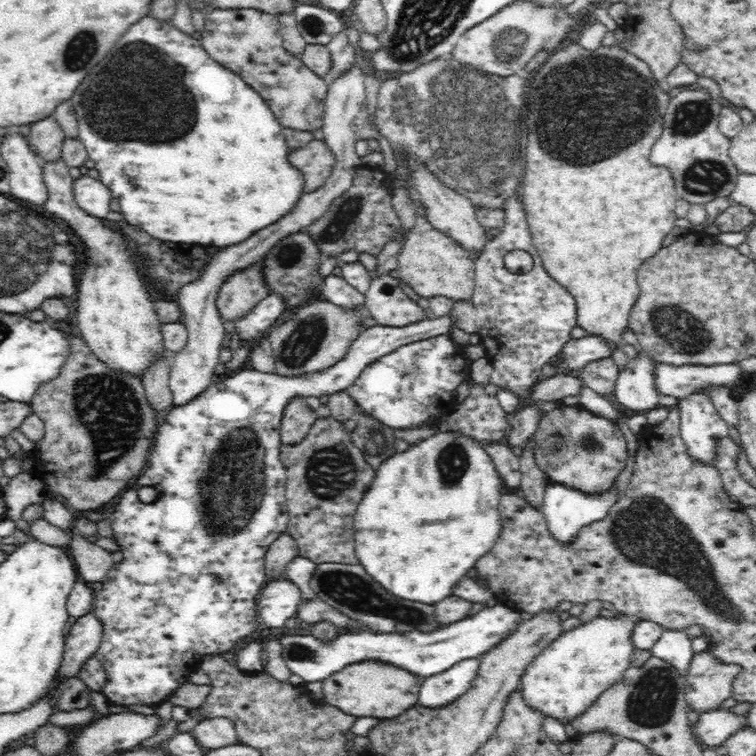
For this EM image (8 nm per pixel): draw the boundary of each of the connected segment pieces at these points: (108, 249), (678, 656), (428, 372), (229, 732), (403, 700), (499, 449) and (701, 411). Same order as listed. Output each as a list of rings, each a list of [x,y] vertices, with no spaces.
[[[62,160],[47,161],[42,163],[43,172],[43,182],[46,183],[47,188],[47,200],[44,204],[44,211],[52,218],[58,219],[60,223],[66,224],[66,227],[74,233],[76,239],[78,239],[79,246],[81,247],[82,256],[85,256],[85,262],[81,264],[81,270],[78,271],[78,288],[75,288],[76,293],[76,324],[80,328],[80,334],[84,338],[84,342],[88,347],[92,348],[92,354],[95,358],[100,358],[104,360],[108,366],[112,366],[111,370],[120,370],[125,372],[125,374],[130,374],[130,376],[137,376],[137,378],[143,378],[146,374],[146,370],[156,362],[156,360],[164,360],[164,358],[170,358],[169,350],[165,350],[164,339],[161,335],[161,324],[157,317],[154,309],[154,303],[149,300],[147,293],[147,288],[142,282],[142,276],[138,275],[138,263],[134,263],[134,255],[130,255],[130,247],[126,247],[126,239],[122,238],[122,233],[115,230],[114,224],[108,224],[106,220],[102,218],[96,218],[88,214],[88,212],[83,211],[82,208],[78,206],[78,203],[74,200],[74,178],[70,175],[70,167]]]
[[[664,629],[658,640],[653,642],[650,651],[659,659],[674,665],[682,673],[682,676],[685,675],[690,659],[695,653],[690,636],[685,629],[680,631]]]
[[[438,335],[402,344],[387,355],[366,366],[345,393],[355,402],[361,414],[395,430],[414,428],[412,410],[448,402],[462,381],[470,379],[471,364],[462,358],[463,346],[448,335]]]
[[[226,718],[198,721],[190,733],[191,737],[206,751],[237,743],[235,725],[232,720]]]
[[[363,660],[347,664],[338,672],[329,674],[322,682],[322,701],[338,707],[339,711],[357,717],[389,720],[409,710],[418,702],[422,678],[388,661]]]
[[[481,442],[497,466],[498,475],[502,477],[503,484],[509,491],[516,491],[521,486],[522,472],[520,460],[505,444],[497,442]]]
[[[691,393],[690,398],[683,397],[680,402],[679,418],[681,440],[685,442],[690,458],[701,462],[701,464],[714,466],[719,458],[717,456],[719,443],[728,436],[729,425],[717,413],[710,396]]]

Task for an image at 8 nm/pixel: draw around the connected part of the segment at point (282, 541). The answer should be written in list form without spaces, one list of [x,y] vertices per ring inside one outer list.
[[[288,532],[282,533],[268,548],[265,572],[269,577],[283,578],[288,564],[299,556],[298,543]]]

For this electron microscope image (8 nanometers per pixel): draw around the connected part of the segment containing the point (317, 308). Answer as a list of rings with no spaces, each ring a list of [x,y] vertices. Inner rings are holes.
[[[318,296],[307,306],[296,306],[288,313],[288,320],[272,326],[266,334],[275,356],[274,373],[284,376],[326,370],[326,367],[344,359],[354,340],[367,329],[362,318],[370,316],[365,303],[348,309]]]

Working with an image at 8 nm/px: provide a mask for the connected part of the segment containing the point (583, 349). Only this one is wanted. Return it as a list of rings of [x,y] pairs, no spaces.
[[[587,335],[564,344],[556,356],[546,363],[540,375],[543,378],[566,375],[566,372],[580,372],[589,362],[610,357],[611,352],[620,346],[609,346],[601,338]]]

